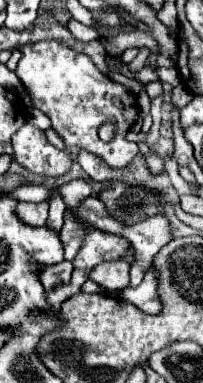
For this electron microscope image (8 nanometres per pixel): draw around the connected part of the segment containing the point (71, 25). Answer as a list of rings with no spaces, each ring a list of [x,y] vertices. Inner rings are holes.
[[[70,17],[70,19],[68,19],[66,27],[68,27],[68,31],[70,31],[78,41],[94,41],[94,39],[98,39],[98,37],[100,37],[96,31],[92,31],[92,27],[82,25],[82,23],[80,23],[80,21],[76,21],[74,17]]]

